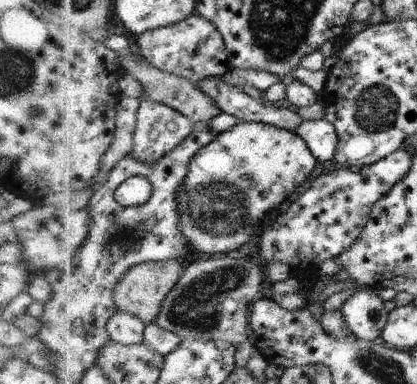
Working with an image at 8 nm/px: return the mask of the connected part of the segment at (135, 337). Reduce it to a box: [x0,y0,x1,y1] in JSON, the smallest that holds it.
[108,309,149,344]

